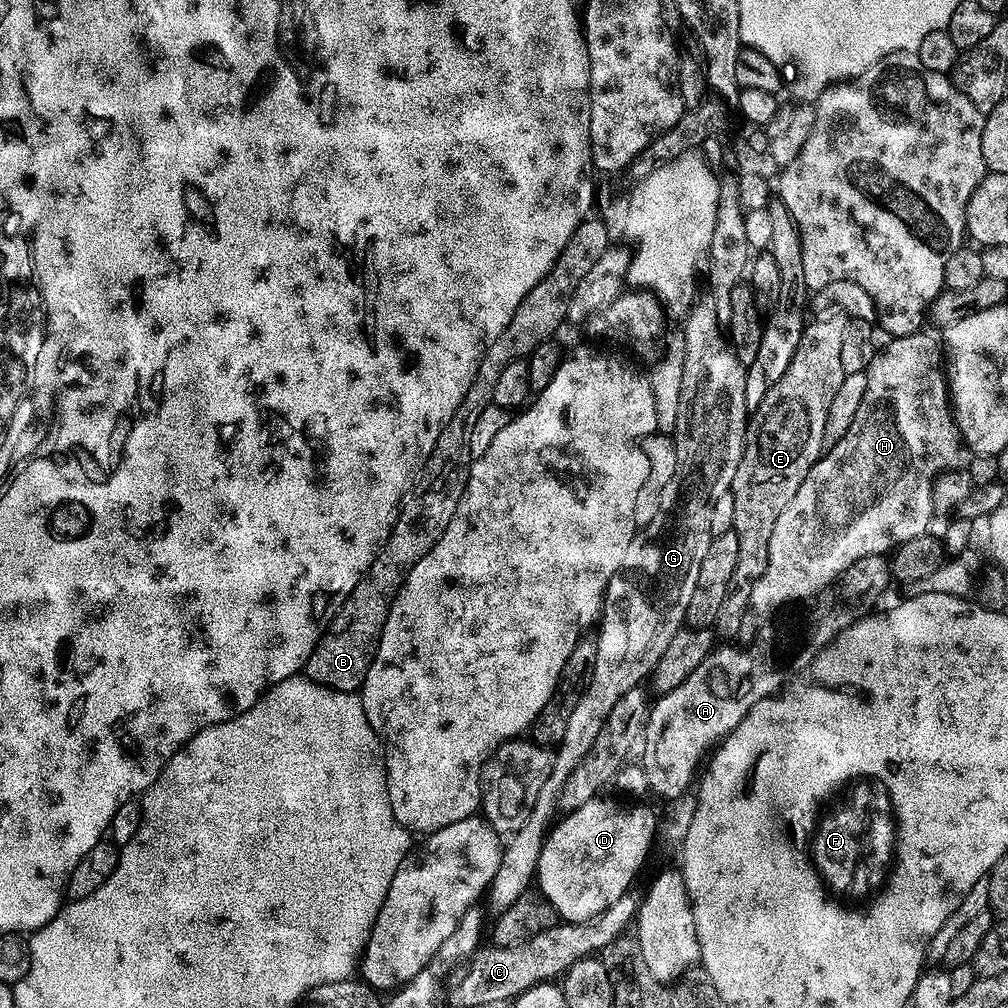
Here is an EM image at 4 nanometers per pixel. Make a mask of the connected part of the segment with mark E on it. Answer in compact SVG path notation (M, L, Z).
M839 314L828 315L832 316L826 317L825 320L816 320L813 324L812 321L805 323L802 342L798 342L798 350L794 350L794 358L790 358L790 366L786 366L786 374L782 374L782 378L778 378L778 382L774 382L770 394L766 394L766 398L762 398L762 402L751 413L748 421L748 436L744 440L742 462L738 466L738 474L734 474L734 482L732 483L732 491L730 493L734 498L732 531L738 534L738 566L734 566L734 574L728 583L728 597L722 602L720 616L714 625L715 631L719 635L721 632L724 636L734 636L734 638L740 636L740 627L744 621L744 615L748 612L750 593L754 590L754 586L757 585L758 578L762 578L762 574L766 574L766 562L770 558L770 534L774 531L774 525L777 524L782 510L786 510L786 506L790 506L790 498L794 498L794 494L798 494L798 486L802 486L802 482L806 478L808 471L815 466L816 461L820 459L822 453L825 451L824 435L826 434L826 418L830 415L830 402L834 402L834 394L838 394L838 386L842 386L842 378L844 377L844 371L842 370L842 337L849 322L849 317Z

